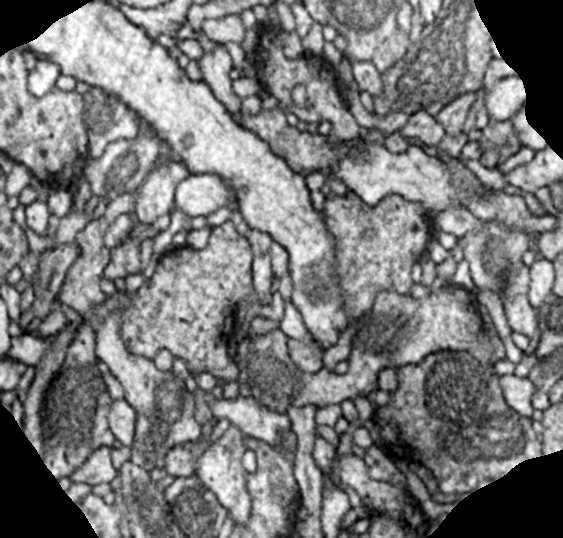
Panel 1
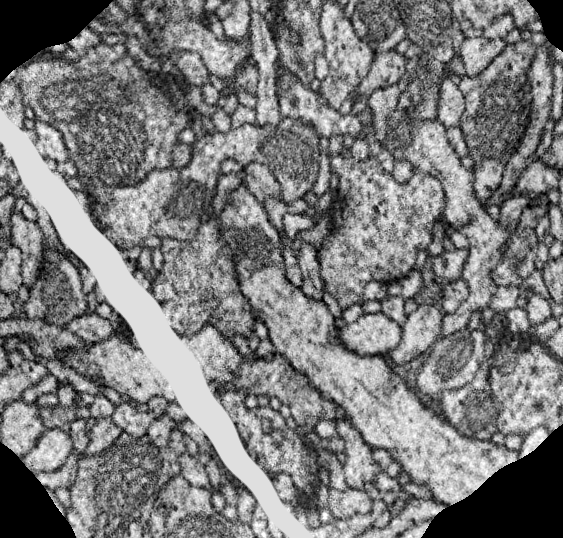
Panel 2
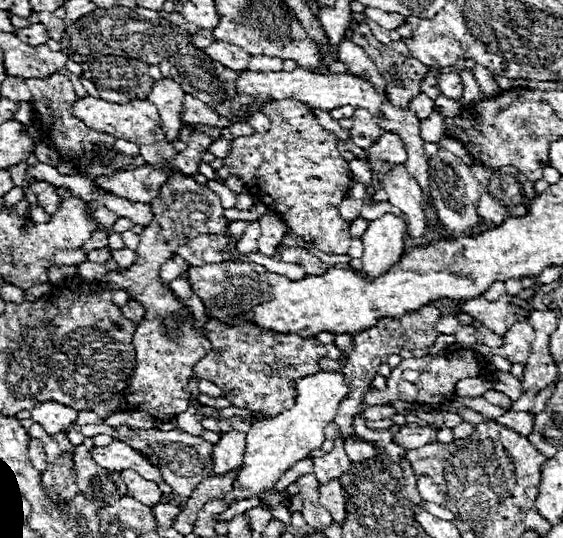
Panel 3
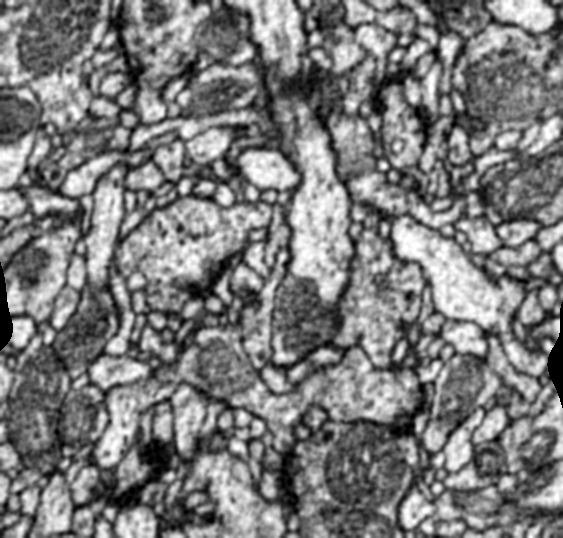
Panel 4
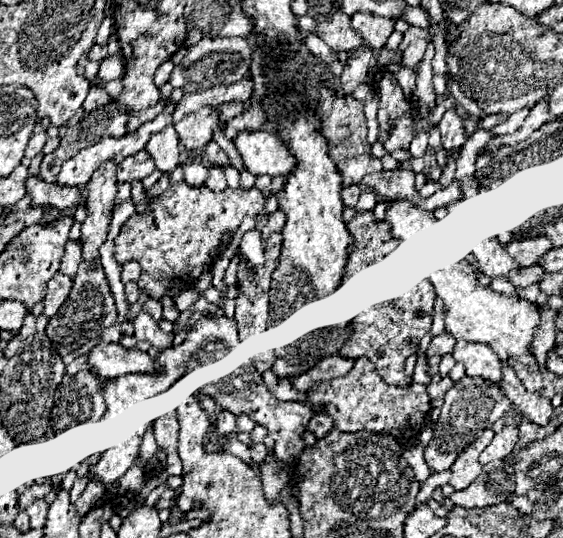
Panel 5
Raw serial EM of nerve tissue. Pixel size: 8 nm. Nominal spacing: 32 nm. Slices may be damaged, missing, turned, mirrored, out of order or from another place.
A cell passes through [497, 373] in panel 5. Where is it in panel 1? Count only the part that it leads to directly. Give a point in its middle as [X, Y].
[452, 220]

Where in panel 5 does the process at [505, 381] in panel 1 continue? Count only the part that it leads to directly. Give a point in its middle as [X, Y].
[423, 525]

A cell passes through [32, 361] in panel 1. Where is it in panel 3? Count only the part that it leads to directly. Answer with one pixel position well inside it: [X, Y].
[334, 22]

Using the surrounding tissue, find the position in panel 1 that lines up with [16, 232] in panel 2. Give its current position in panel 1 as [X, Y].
[533, 321]

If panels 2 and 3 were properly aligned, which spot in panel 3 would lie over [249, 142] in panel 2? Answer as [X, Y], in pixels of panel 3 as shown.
[157, 242]

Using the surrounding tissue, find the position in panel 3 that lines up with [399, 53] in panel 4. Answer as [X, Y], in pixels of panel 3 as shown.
[505, 371]

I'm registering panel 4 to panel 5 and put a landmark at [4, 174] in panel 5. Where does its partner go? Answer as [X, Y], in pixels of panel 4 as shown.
[9, 185]

